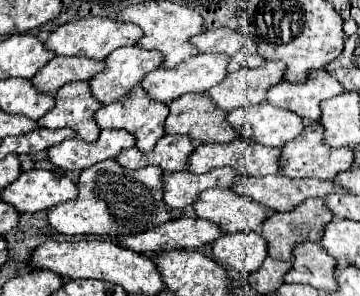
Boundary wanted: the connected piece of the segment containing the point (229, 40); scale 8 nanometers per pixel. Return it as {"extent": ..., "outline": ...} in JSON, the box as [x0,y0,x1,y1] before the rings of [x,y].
{"extent":[190,28,264,70],"outline":[[[230,28],[204,30],[190,38],[190,44],[200,52],[220,52],[230,58],[230,70],[258,68],[264,58],[256,52],[256,44],[248,34],[234,32]]]}

